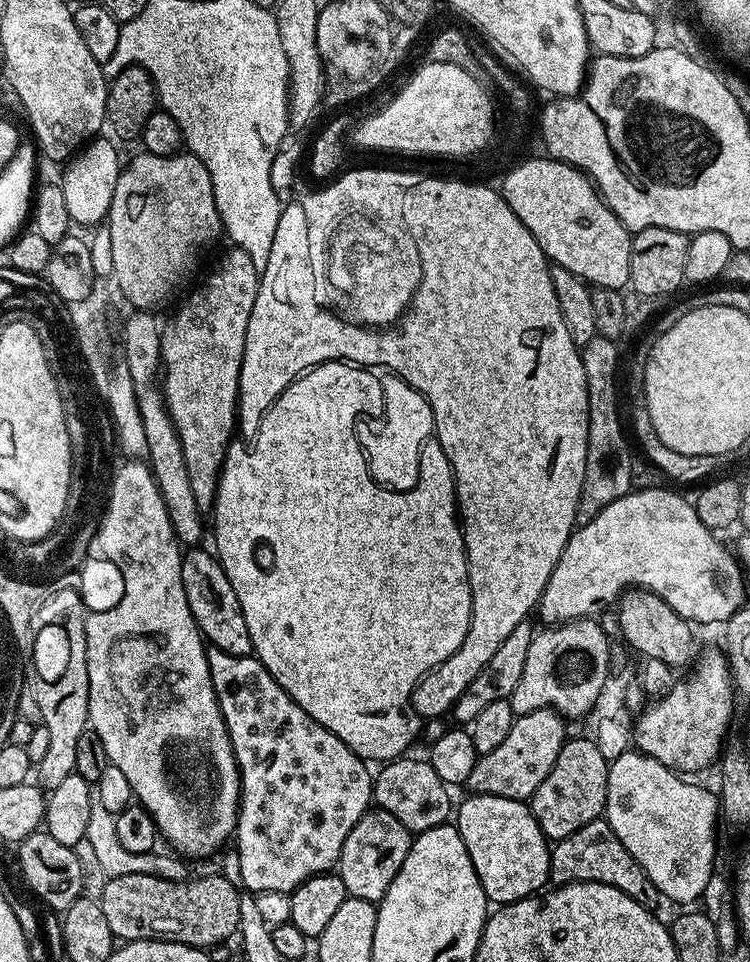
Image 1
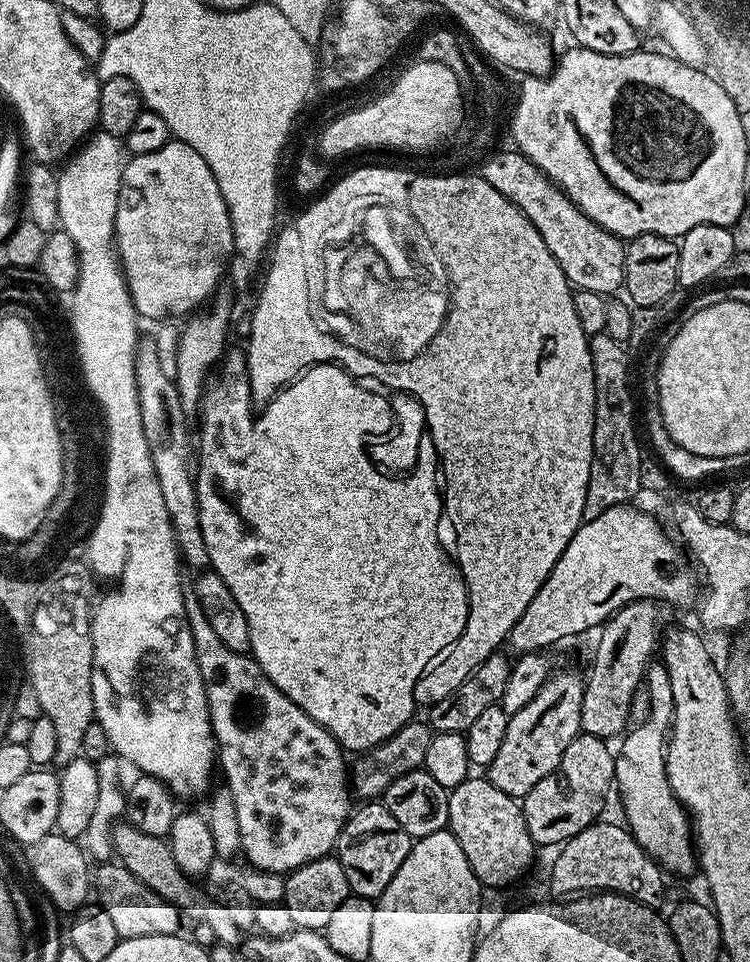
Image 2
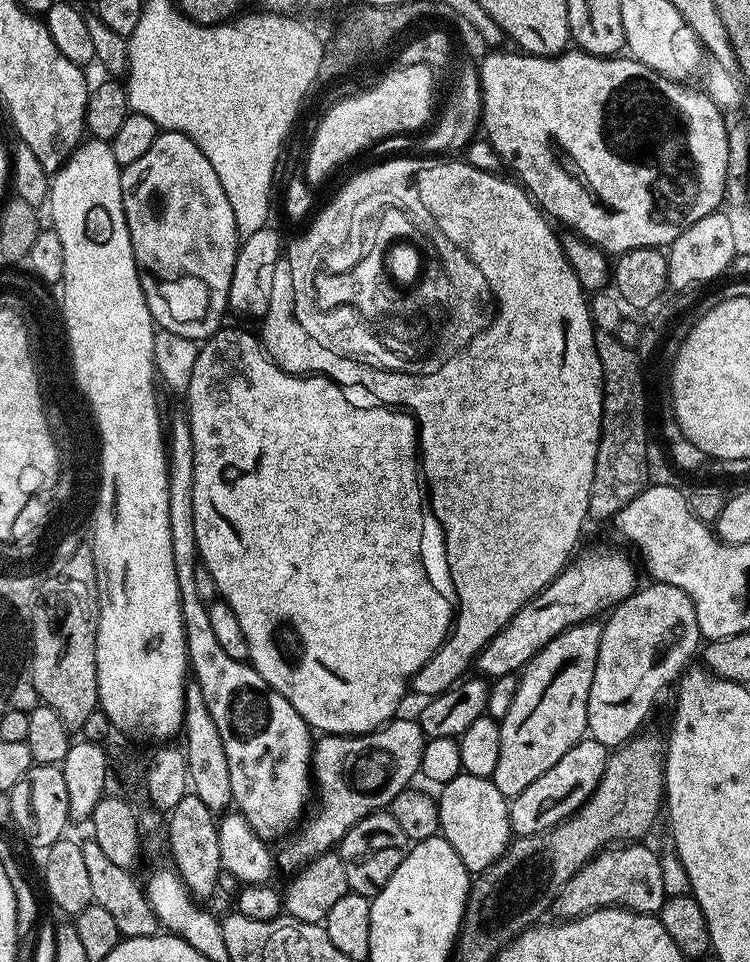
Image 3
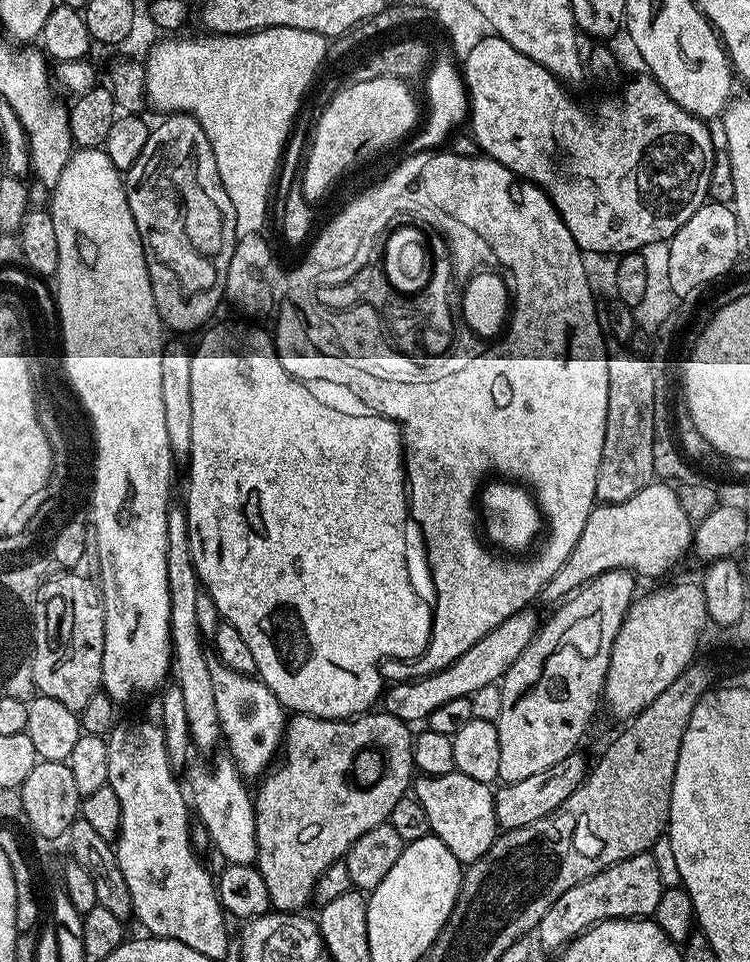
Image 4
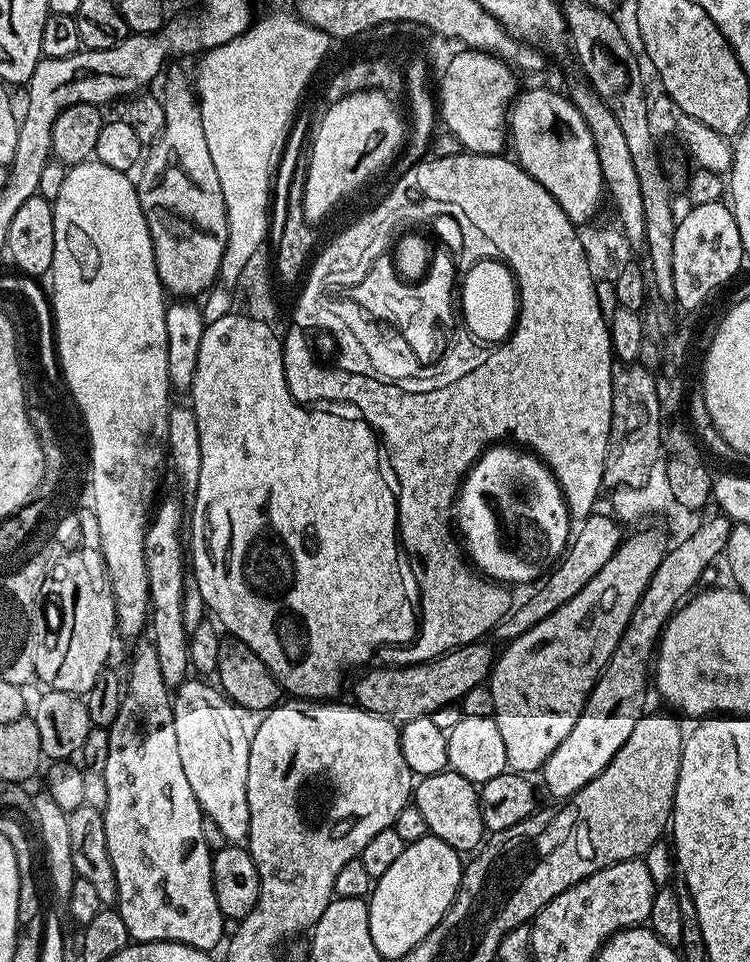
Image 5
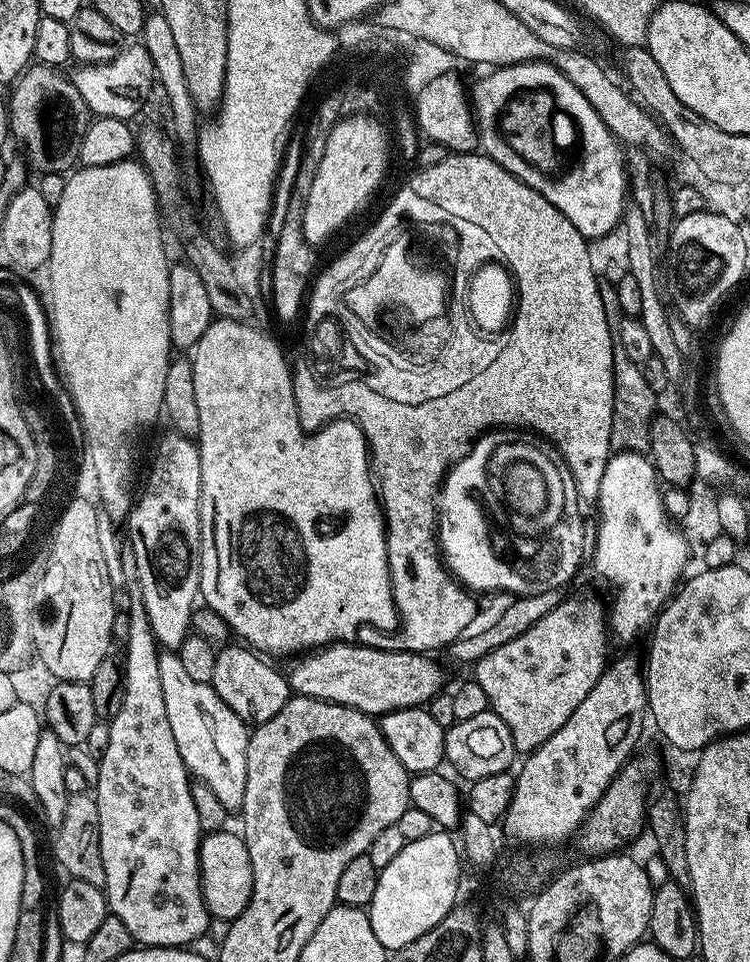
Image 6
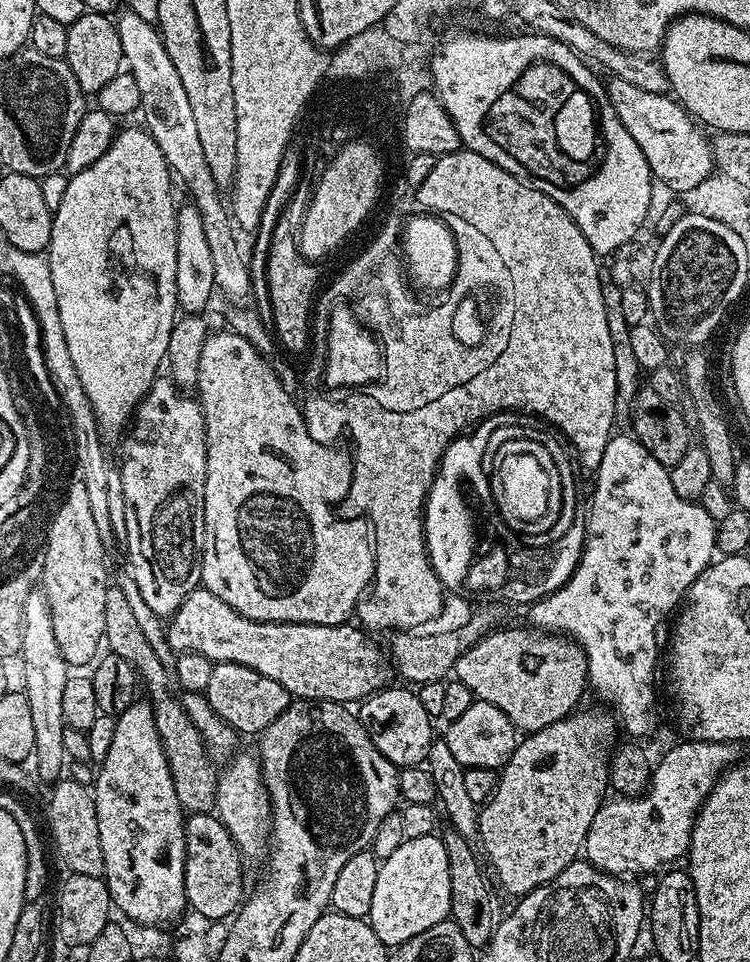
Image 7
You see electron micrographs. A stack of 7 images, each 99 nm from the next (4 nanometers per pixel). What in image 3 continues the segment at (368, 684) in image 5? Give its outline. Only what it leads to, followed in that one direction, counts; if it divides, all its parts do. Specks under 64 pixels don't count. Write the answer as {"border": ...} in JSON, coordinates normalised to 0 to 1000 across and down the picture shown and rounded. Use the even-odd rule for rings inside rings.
{"border":[[[784,570],[776,574],[711,624],[701,626],[701,630],[685,638],[683,646],[668,657],[653,663],[632,691],[641,704],[660,705],[692,700],[740,661],[768,649],[788,646],[799,636],[809,637],[849,613],[848,590],[843,587],[841,577],[837,579],[821,570]]]}

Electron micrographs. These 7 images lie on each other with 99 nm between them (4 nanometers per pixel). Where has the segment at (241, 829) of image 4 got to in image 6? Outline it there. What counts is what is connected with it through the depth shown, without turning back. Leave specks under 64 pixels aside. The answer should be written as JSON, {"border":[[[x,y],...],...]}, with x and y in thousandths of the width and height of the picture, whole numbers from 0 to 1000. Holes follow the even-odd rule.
{"border":[[[215,677],[211,684],[211,698],[216,709],[216,726],[221,730],[221,747],[227,749],[227,759],[232,763],[232,771],[237,771],[237,784],[243,784],[243,792],[252,804],[265,814],[280,817],[287,827],[305,842],[317,842],[323,838],[323,830],[328,825],[328,780],[333,764],[332,754],[327,753],[296,726],[283,716],[281,711],[263,709],[243,692],[239,677]]]}

